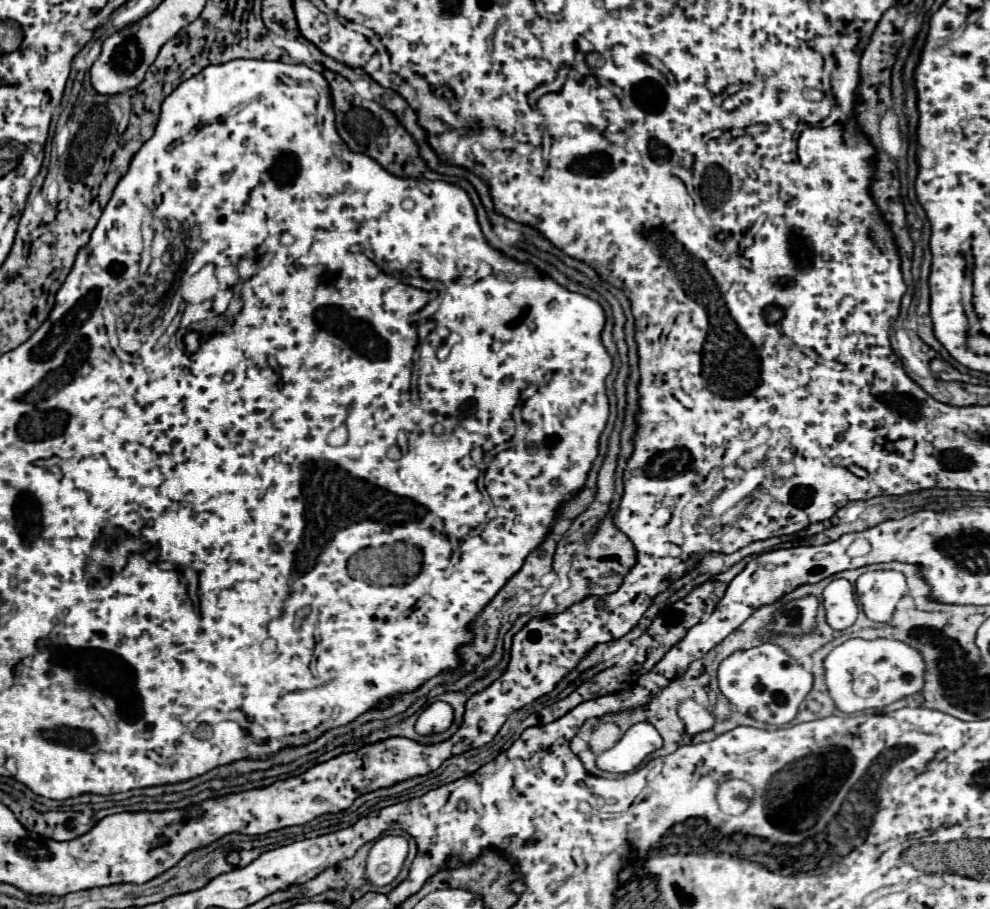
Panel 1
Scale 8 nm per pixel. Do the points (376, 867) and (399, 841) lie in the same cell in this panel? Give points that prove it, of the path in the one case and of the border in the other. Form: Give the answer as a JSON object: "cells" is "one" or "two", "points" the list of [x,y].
{"cells":"one","points":[[375,865],[383,859]]}

